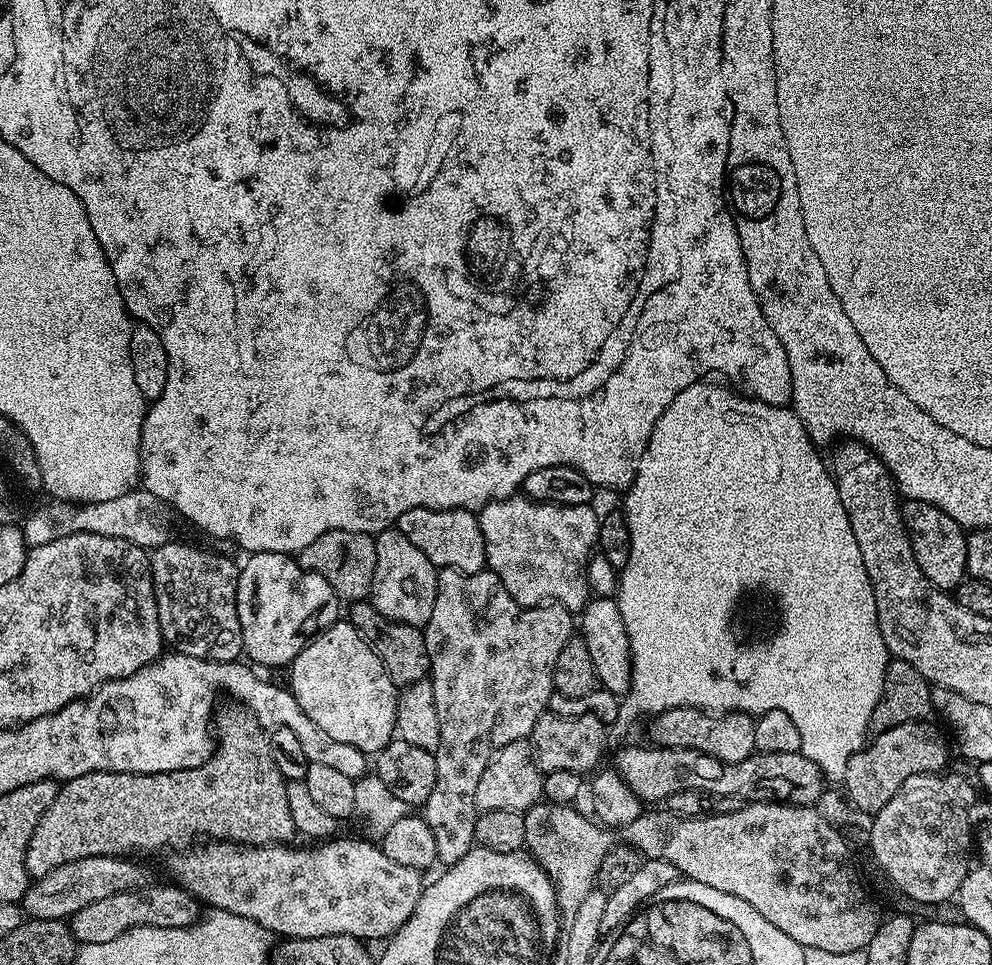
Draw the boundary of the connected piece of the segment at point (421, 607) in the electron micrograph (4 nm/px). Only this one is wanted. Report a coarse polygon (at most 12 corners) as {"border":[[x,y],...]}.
{"border":[[394,526],[375,533],[371,604],[420,628],[436,565]]}

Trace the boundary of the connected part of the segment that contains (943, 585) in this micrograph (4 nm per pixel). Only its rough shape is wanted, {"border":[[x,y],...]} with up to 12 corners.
{"border":[[905,499],[914,558],[935,588],[968,576],[968,538],[950,514]]}

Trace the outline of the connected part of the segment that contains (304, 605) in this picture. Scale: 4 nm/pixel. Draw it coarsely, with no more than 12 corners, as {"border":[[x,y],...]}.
{"border":[[286,552],[238,578],[243,655],[291,665],[341,601]]}

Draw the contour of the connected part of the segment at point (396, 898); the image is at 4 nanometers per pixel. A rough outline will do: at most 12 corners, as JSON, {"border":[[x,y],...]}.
{"border":[[366,840],[208,842],[179,887],[280,938],[387,941],[421,873]]}

